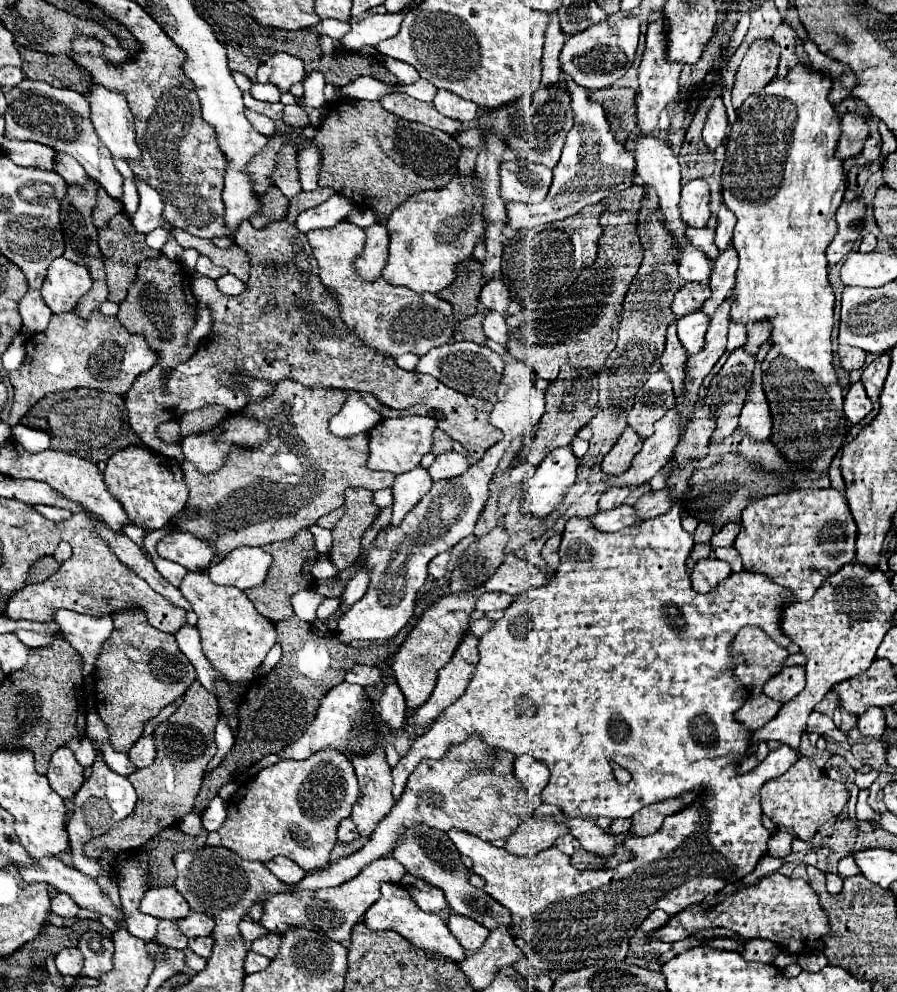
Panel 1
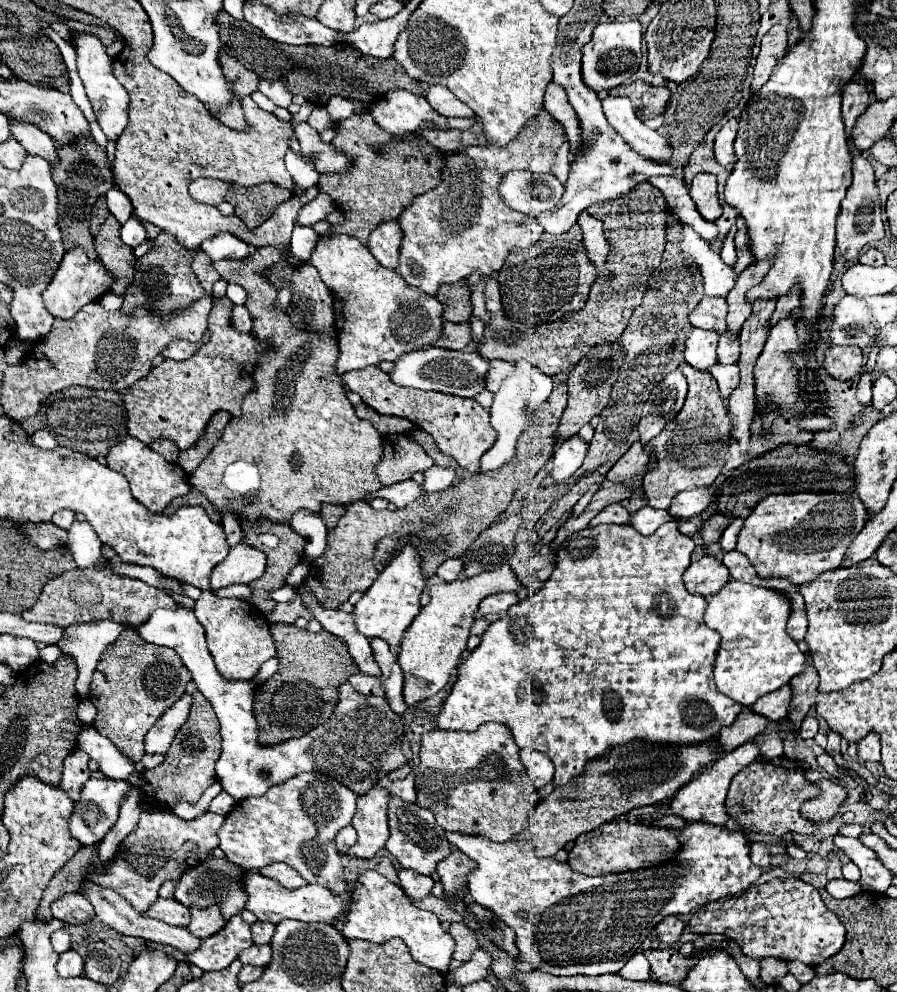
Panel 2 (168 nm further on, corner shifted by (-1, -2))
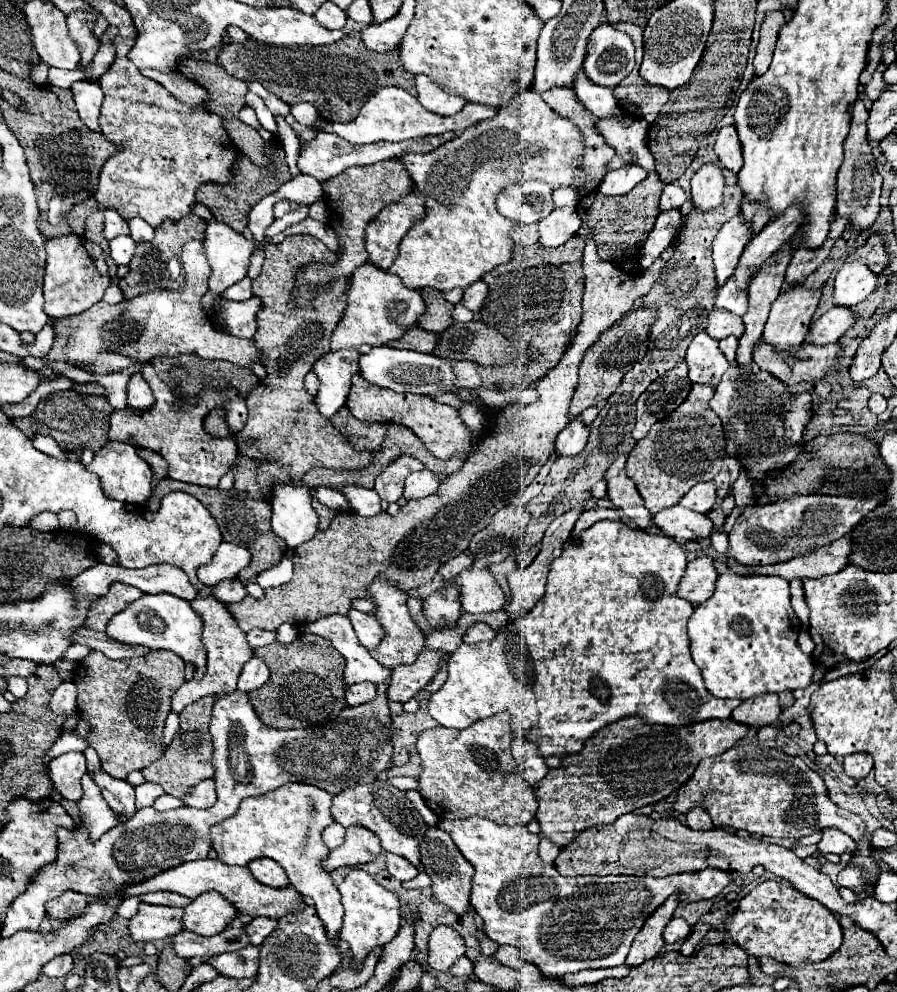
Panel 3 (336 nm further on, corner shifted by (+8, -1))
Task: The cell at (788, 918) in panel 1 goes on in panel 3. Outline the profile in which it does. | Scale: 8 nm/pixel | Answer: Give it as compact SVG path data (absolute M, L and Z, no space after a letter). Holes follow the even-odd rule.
M762 881L756 885L738 905L738 909L730 915L726 915L726 933L728 937L750 957L772 957L776 961L788 963L790 967L804 967L808 963L818 963L830 957L842 943L842 929L832 915L830 909L826 909L820 901L796 891L794 887L782 885L778 881Z

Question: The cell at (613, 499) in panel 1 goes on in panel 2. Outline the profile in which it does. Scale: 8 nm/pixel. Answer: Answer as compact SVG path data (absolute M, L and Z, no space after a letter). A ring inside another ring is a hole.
M613 504L609 508L605 508L603 512L599 512L589 524L591 526L599 526L599 524L607 524L607 522L617 522L617 524L629 524L631 514L621 506L621 504Z

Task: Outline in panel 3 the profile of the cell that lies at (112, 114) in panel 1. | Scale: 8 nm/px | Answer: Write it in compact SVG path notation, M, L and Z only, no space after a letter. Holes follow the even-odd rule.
M74 11L68 15L68 35L80 47L80 69L92 65L92 59L100 47L100 41L92 33L94 15L88 11Z

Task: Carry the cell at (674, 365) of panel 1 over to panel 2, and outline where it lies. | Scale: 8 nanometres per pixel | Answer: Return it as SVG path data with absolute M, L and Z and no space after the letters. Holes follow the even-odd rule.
M689 364L679 366L689 382L689 394L685 406L673 420L667 424L659 436L645 444L645 452L657 464L643 478L643 494L647 504L653 508L667 510L671 506L673 496L683 490L693 490L701 486L711 486L725 466L731 438L731 422L727 416L725 400L719 396L719 388L715 378L709 372L697 372Z

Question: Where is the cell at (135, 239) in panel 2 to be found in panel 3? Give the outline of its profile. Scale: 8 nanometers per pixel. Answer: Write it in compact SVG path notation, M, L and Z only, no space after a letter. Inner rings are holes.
M118 235L118 239L110 241L110 255L116 265L128 265L134 249L136 249L136 243L132 241L130 235Z

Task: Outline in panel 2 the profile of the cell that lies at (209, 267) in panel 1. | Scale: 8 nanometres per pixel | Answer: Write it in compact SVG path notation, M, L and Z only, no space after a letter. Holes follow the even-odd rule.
M203 250L195 254L191 268L199 280L205 280L205 294L189 308L171 312L165 316L165 320L157 316L157 312L149 312L143 306L137 308L137 314L123 314L119 310L107 312L99 302L87 304L77 316L69 320L55 320L51 332L27 350L23 362L5 368L1 380L1 406L5 414L17 422L23 422L25 418L39 412L39 406L47 396L69 386L123 392L149 374L151 360L171 340L201 342L207 328L207 316L213 306L211 288L221 276L213 268L213 260L209 260Z

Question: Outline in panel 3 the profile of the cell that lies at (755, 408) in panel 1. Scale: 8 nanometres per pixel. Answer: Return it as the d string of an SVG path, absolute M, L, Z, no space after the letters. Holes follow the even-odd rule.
M802 285L784 291L772 305L762 339L776 351L796 351L808 333L818 299L820 291L808 291Z

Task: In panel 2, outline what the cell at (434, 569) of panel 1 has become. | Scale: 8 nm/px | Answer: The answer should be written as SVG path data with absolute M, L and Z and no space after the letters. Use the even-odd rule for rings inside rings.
M451 558L447 562L443 562L439 568L437 568L437 576L443 578L445 582L453 582L461 576L463 572L463 560L461 558Z

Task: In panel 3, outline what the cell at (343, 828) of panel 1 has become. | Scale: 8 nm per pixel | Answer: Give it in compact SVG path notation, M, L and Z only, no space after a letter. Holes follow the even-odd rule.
M332 823L322 831L322 839L330 849L340 847L344 843L344 835L346 835L346 829L340 827L340 823Z

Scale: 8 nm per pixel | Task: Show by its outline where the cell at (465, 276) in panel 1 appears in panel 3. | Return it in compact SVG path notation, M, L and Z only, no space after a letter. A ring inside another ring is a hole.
M424 287L422 297L426 303L426 313L418 319L418 327L426 329L426 331L434 331L434 333L448 329L454 323L454 319L452 319L454 305L444 299L444 293L440 293L432 287Z

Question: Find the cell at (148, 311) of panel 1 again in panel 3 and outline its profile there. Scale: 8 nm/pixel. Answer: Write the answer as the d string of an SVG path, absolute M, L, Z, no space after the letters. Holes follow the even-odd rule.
M188 215L188 217L180 219L178 223L164 221L160 227L156 227L156 237L150 243L142 243L136 247L136 253L130 263L130 271L126 277L120 279L120 289L124 293L124 299L132 299L132 297L136 297L140 293L148 293L148 291L160 291L160 287L166 287L166 289L184 287L186 275L182 271L180 251L188 241L204 239L204 231L206 231L206 221L202 221L196 215Z

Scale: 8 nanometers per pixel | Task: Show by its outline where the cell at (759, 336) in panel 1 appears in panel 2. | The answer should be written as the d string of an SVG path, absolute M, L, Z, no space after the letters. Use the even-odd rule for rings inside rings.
M793 286L785 296L779 296L777 298L777 310L775 310L773 318L771 318L771 324L785 318L787 314L791 314L799 306L799 300L801 300L801 288L799 286Z

